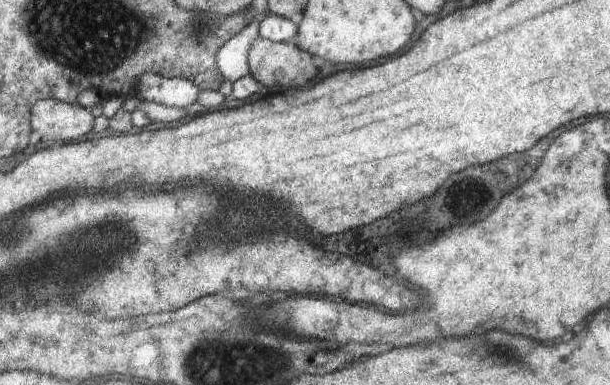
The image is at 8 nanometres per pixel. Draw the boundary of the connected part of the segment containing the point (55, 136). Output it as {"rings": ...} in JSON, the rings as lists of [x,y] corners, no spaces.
{"rings":[[[48,98],[39,101],[31,111],[32,130],[51,145],[77,141],[89,135],[95,117],[89,108]]]}

